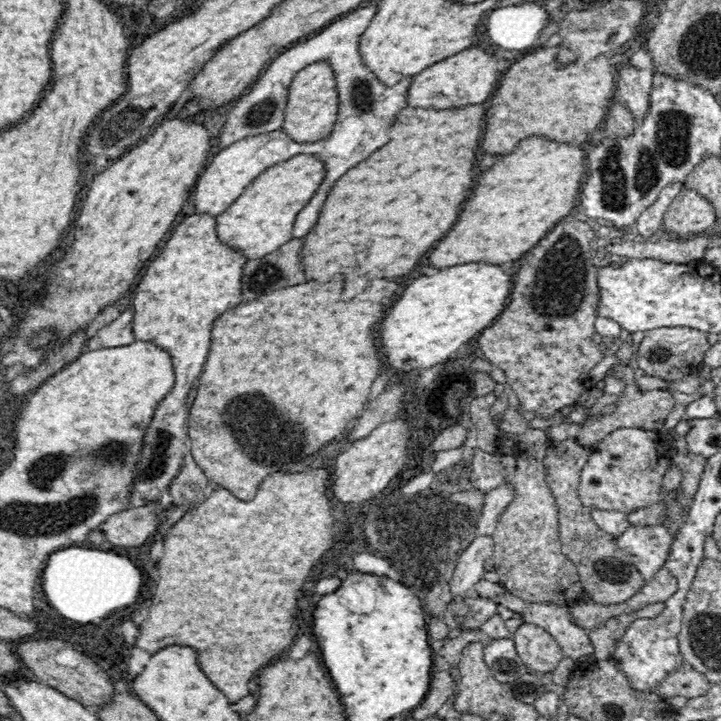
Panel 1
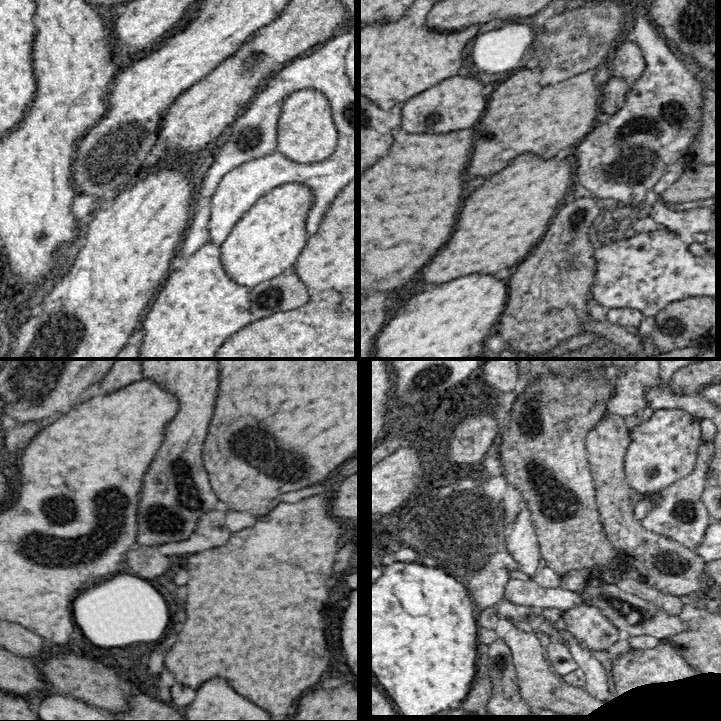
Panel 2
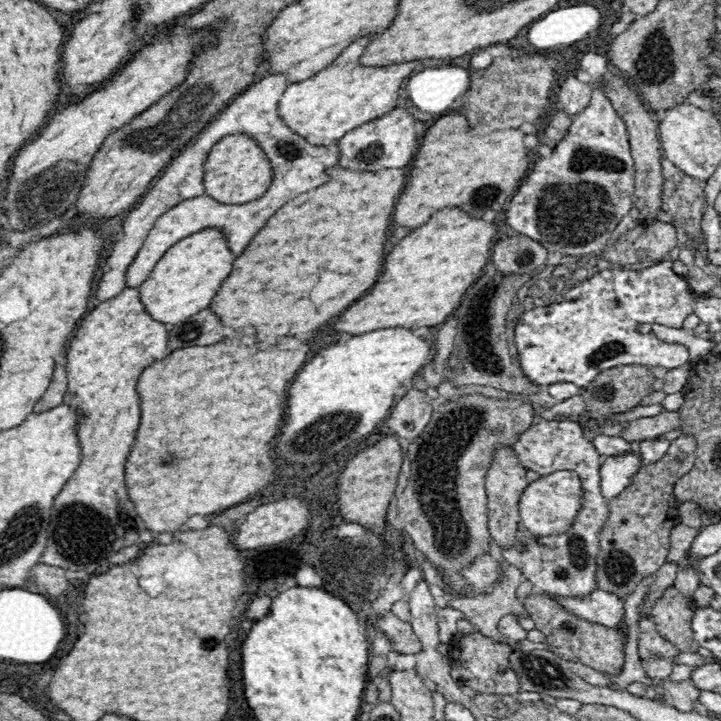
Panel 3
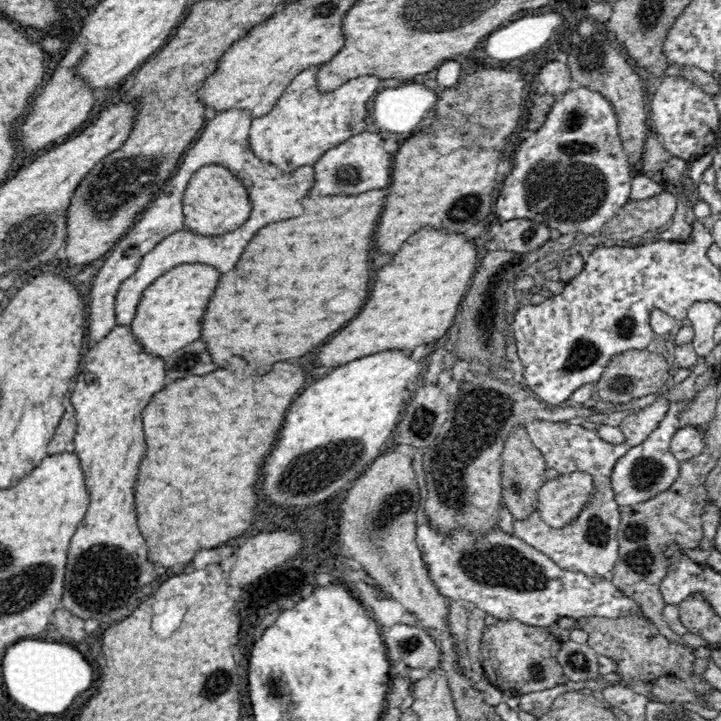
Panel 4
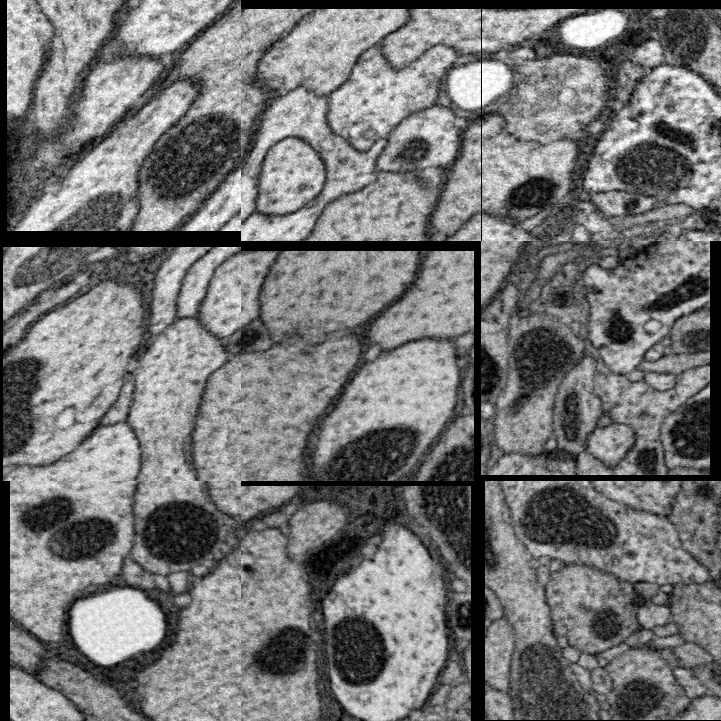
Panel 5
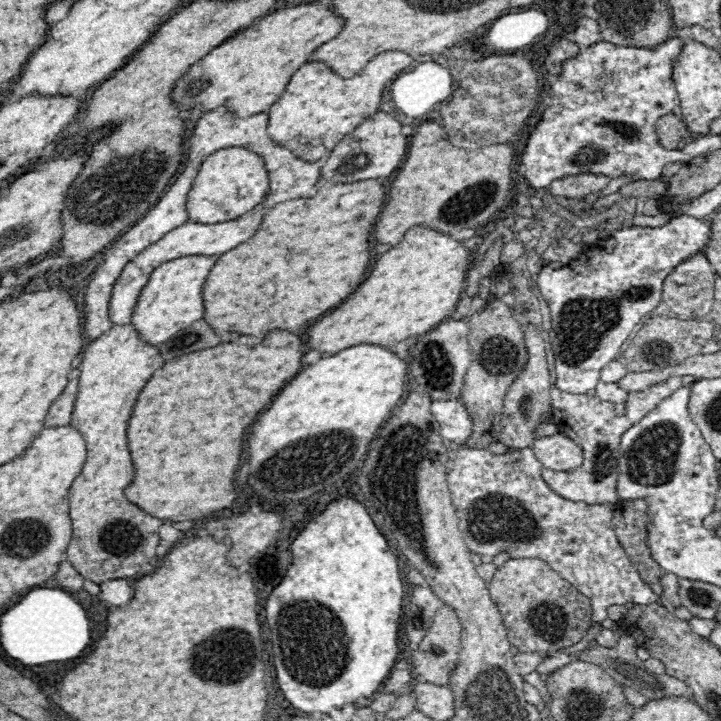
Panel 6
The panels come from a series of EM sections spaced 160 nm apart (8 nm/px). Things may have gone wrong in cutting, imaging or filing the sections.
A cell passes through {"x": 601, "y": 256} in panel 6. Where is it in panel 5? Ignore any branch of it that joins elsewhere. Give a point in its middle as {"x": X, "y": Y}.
{"x": 636, "y": 303}

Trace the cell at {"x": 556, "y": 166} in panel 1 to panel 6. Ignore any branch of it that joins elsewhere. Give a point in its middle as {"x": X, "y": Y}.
{"x": 415, "y": 286}

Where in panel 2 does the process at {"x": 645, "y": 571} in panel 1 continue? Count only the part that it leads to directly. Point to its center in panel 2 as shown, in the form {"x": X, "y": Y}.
{"x": 678, "y": 513}

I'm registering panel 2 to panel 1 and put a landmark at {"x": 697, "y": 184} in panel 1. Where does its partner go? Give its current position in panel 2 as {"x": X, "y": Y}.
{"x": 706, "y": 164}

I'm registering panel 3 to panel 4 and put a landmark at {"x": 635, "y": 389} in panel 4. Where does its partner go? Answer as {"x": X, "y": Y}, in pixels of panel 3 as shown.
{"x": 618, "y": 395}

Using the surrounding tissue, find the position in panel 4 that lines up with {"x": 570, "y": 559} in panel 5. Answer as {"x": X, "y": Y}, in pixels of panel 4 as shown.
{"x": 497, "y": 599}

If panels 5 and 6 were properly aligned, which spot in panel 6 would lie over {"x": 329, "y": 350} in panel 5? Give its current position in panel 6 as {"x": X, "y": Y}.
{"x": 290, "y": 343}

